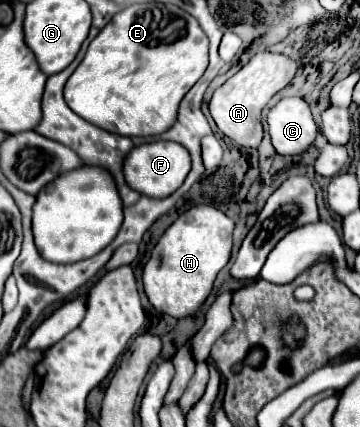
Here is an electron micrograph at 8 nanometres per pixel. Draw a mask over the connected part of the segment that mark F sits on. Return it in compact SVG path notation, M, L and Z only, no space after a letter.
M154 141L154 143L144 143L140 147L134 147L128 153L124 161L124 175L126 175L128 185L140 191L142 195L166 197L184 183L190 167L192 167L192 161L184 145L176 141Z

